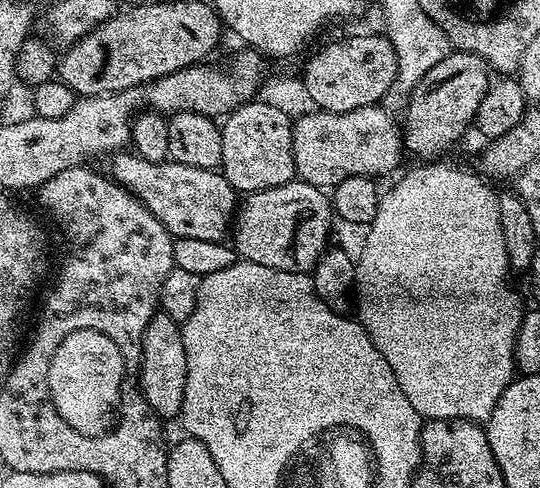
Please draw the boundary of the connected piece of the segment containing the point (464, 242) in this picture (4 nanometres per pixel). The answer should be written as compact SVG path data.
M425 162L425 163L422 163L422 164L425 164L425 165L423 165L423 166L422 166L422 168L413 168L413 169L411 169L411 170L410 170L410 172L409 172L409 173L407 173L407 174L406 174L406 176L401 176L401 175L398 175L398 176L397 176L397 177L396 177L396 179L397 179L397 178L398 178L398 180L397 180L397 181L395 181L395 182L394 182L394 184L393 184L393 185L391 185L391 186L390 186L390 188L389 188L389 189L387 189L387 190L386 190L386 189L384 189L384 191L382 191L382 192L381 192L381 201L380 201L380 202L379 202L379 206L378 206L378 207L377 207L377 213L376 213L376 214L375 214L375 218L374 218L374 219L373 219L373 220L372 220L372 221L371 221L371 222L370 222L370 223L369 223L369 225L367 225L367 231L366 231L366 232L369 232L369 233L367 233L367 234L366 234L366 236L365 236L365 245L363 245L363 246L362 246L362 248L361 248L361 257L359 257L359 256L357 256L357 257L356 257L356 260L355 260L355 265L356 265L356 281L355 281L355 298L356 298L356 296L357 296L357 313L355 313L355 316L356 316L356 319L357 319L357 320L358 320L358 321L359 321L359 323L360 323L360 325L361 325L361 327L362 327L362 328L364 328L364 330L365 330L365 333L366 333L366 335L368 335L368 336L369 336L369 338L370 338L370 340L371 340L371 342L372 342L372 343L373 343L373 345L374 345L374 347L376 347L376 348L377 348L377 350L378 350L378 352L379 352L379 354L381 354L381 355L382 355L382 356L383 356L383 358L384 358L384 359L385 359L385 362L386 362L386 364L387 364L387 366L389 366L389 367L390 367L390 368L391 368L391 374L395 374L395 382L396 382L396 383L397 383L397 385L398 385L398 386L399 386L399 390L403 390L403 394L404 394L404 395L405 395L405 397L406 397L406 398L407 398L407 402L411 402L411 406L412 406L412 407L413 407L413 408L414 408L414 409L415 409L415 410L416 410L416 412L417 412L417 414L418 414L418 416L420 416L420 417L422 417L422 418L424 418L424 419L425 419L425 420L472 420L472 421L474 421L474 422L484 422L484 421L486 421L486 420L488 420L488 418L489 418L489 415L490 415L490 414L491 414L491 410L492 410L492 409L493 409L493 407L494 407L494 406L495 406L495 402L496 402L496 401L497 401L497 399L498 399L498 398L499 398L499 394L503 394L503 390L504 390L504 389L505 389L505 388L506 388L506 386L507 386L507 385L508 385L508 384L509 384L509 381L510 381L510 380L512 380L512 379L514 379L514 376L515 376L515 368L514 368L514 363L513 363L513 357L512 357L512 353L513 353L513 341L514 341L514 340L515 340L515 339L516 339L516 336L517 336L517 331L518 331L518 329L520 329L520 328L521 328L521 317L522 317L522 315L523 315L523 307L522 307L522 308L521 308L521 304L522 304L522 301L521 301L521 300L520 300L520 299L519 299L519 296L518 296L518 300L519 300L519 301L517 301L517 296L516 296L516 294L515 294L515 293L513 293L513 292L512 292L512 290L511 290L511 289L509 289L509 288L508 288L508 286L507 286L507 285L505 285L505 272L506 272L506 273L507 273L507 265L506 265L506 263L505 263L505 251L504 251L504 250L503 250L503 238L502 238L502 237L501 237L501 227L500 227L500 226L499 226L499 214L498 214L498 213L497 213L497 196L496 196L496 195L495 195L495 192L492 192L492 190L491 190L491 189L489 189L489 188L488 188L488 186L489 186L489 187L490 187L490 185L489 185L489 184L488 184L488 183L486 183L486 181L485 181L485 180L484 180L484 179L482 179L482 177L481 177L481 176L480 176L480 175L477 175L477 176L478 176L478 177L477 177L477 176L475 176L475 175L474 175L474 174L473 174L473 173L471 173L471 172L468 172L468 170L467 170L467 169L465 169L465 168L456 168L456 166L455 166L455 165L453 165L453 164L435 164L435 163L439 163L439 162Z

